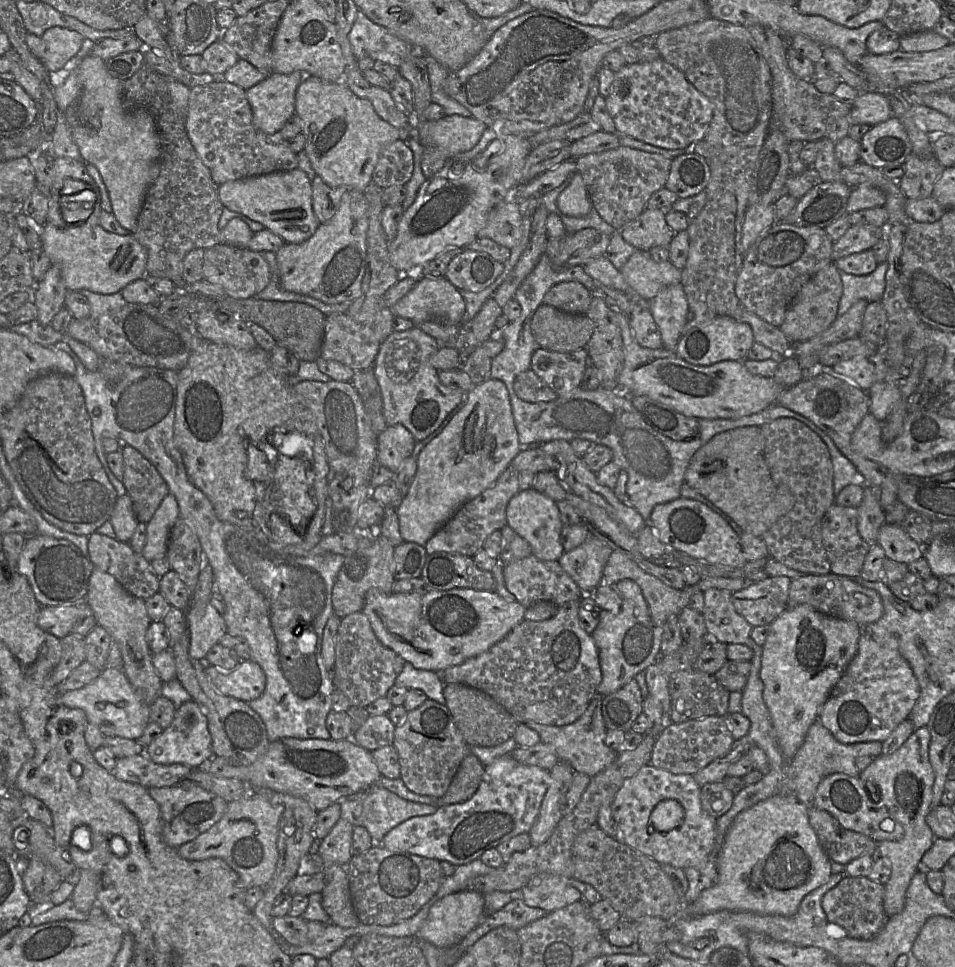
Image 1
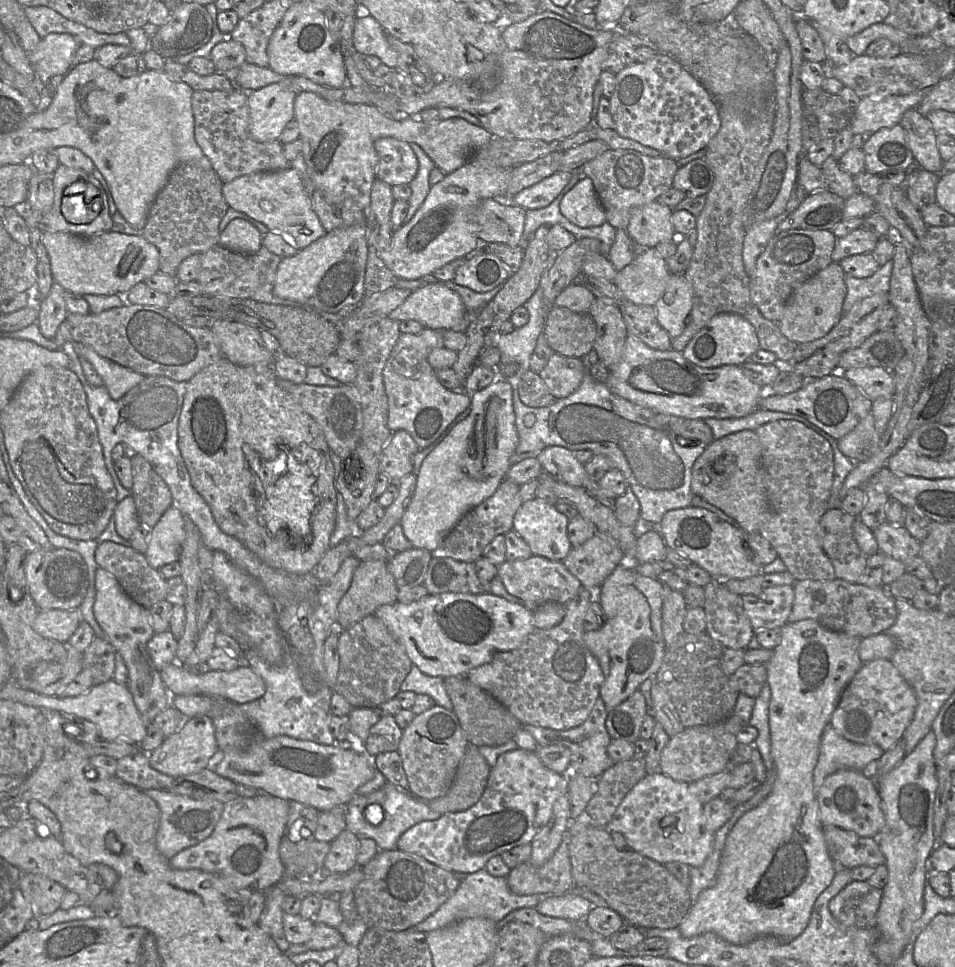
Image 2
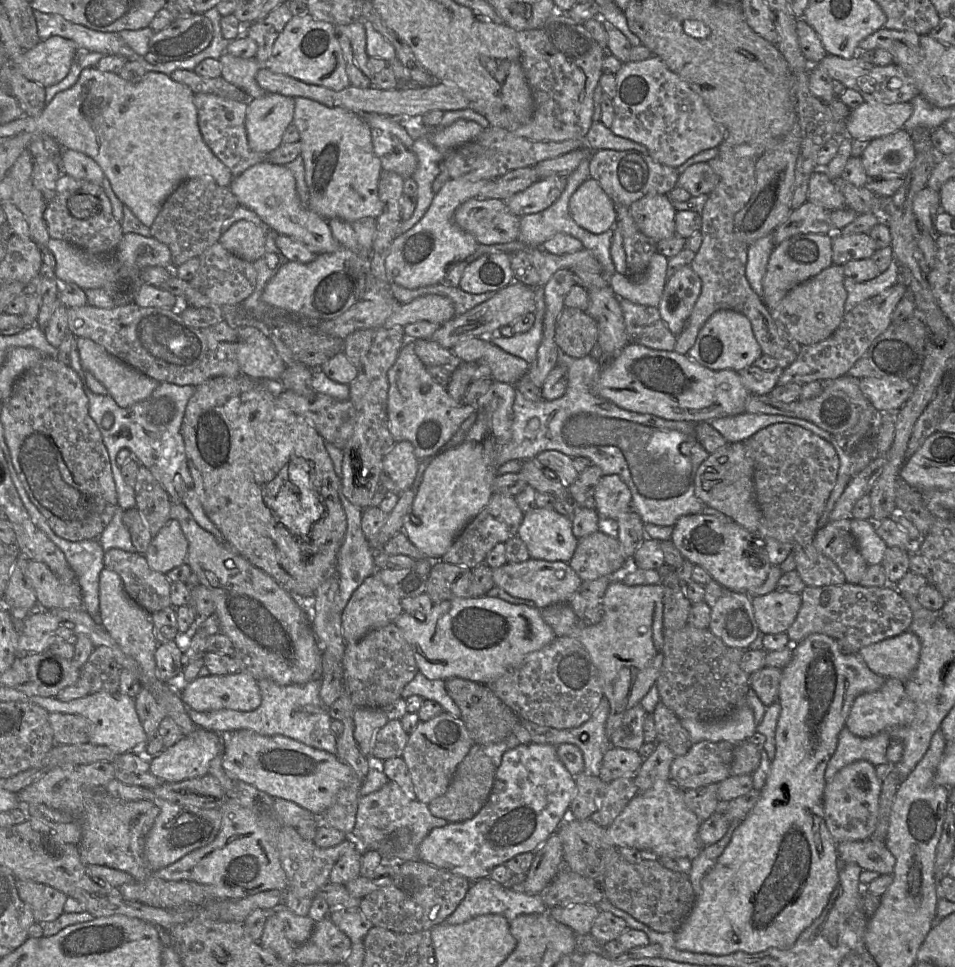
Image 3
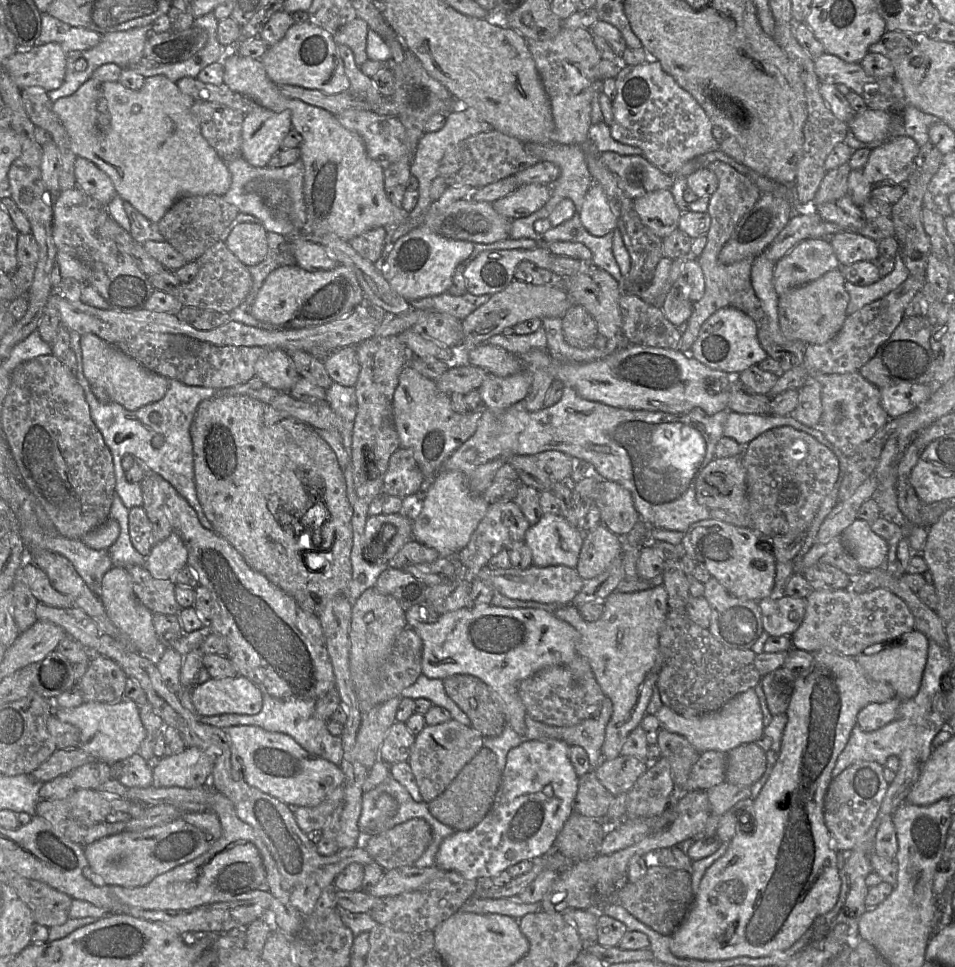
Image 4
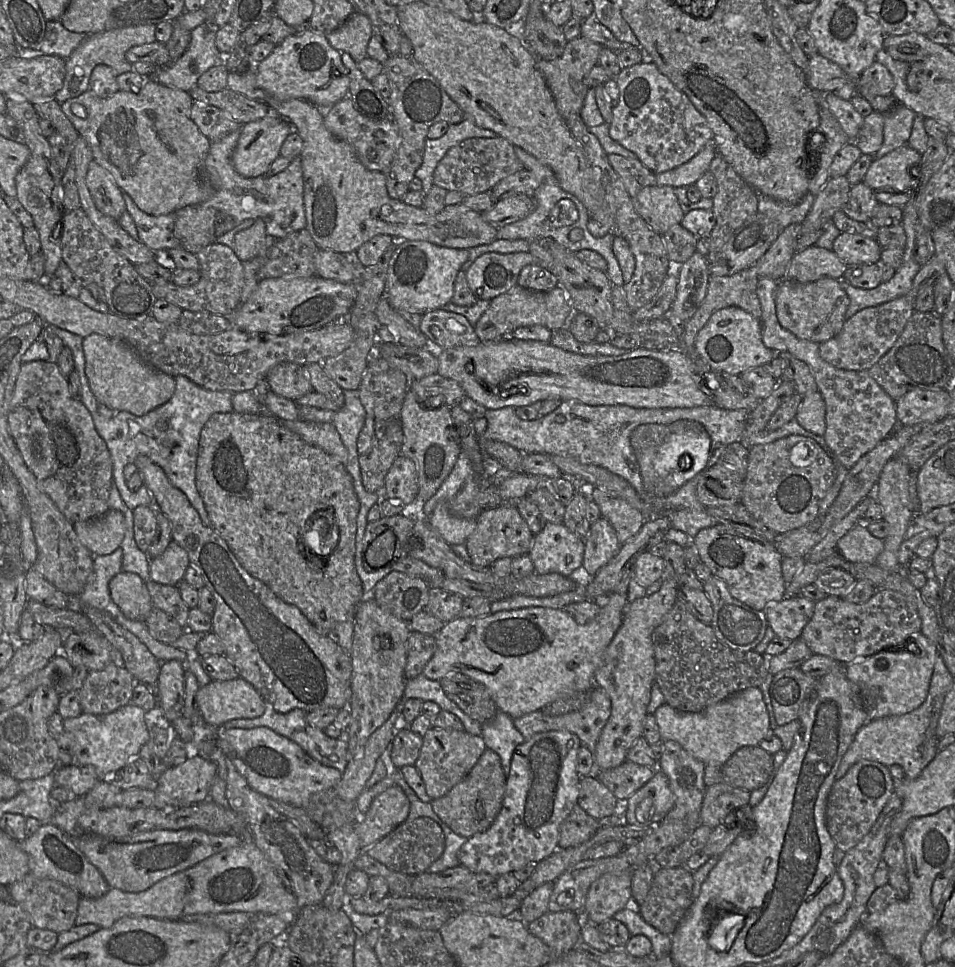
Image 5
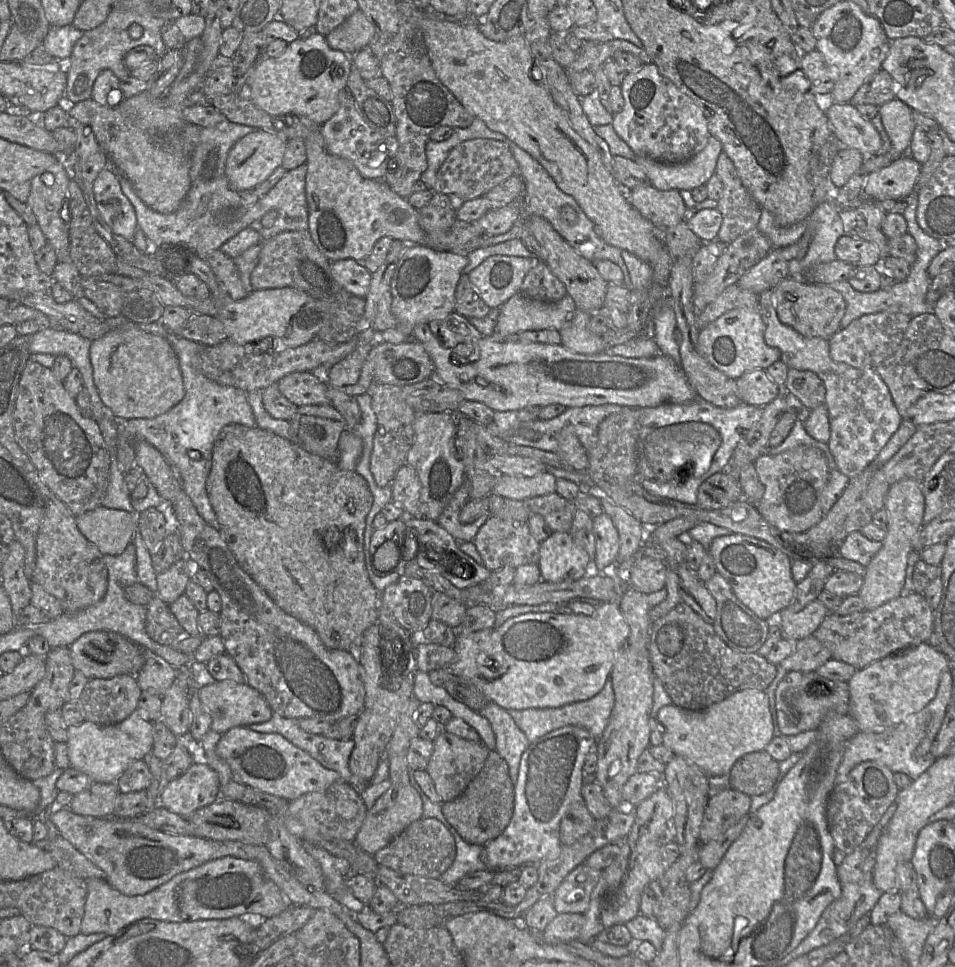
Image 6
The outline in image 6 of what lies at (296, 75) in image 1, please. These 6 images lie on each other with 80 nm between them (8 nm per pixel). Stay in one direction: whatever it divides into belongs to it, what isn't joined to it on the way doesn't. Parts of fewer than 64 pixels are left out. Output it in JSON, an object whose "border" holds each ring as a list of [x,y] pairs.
{"border":[[[255,129],[236,142],[228,154],[225,168],[230,187],[236,191],[246,191],[267,180],[282,165],[287,141],[262,129]]]}

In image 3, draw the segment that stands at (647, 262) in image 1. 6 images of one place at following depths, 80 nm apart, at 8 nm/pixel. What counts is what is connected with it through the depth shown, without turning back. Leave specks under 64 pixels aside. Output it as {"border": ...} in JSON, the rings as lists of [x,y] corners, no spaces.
{"border":[[[657,252],[651,257],[646,271],[635,277],[615,273],[608,278],[608,284],[619,299],[657,307],[667,282],[668,258]]]}

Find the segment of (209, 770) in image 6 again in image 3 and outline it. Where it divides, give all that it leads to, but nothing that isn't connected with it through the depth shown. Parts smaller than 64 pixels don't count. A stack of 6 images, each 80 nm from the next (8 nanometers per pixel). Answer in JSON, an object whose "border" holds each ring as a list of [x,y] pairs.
{"border":[[[201,727],[150,759],[151,773],[165,783],[199,778],[209,773],[210,762],[223,751],[221,734]]]}

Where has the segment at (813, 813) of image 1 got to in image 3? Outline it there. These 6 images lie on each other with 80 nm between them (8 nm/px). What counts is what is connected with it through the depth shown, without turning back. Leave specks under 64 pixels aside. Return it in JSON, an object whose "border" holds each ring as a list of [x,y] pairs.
{"border":[[[843,841],[836,844],[836,849],[845,863],[855,863],[863,870],[892,876],[895,858],[881,841]]]}

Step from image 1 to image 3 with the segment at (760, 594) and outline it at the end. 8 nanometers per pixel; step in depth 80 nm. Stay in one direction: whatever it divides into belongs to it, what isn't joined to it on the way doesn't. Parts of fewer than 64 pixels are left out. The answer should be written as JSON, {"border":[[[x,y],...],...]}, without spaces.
{"border":[[[775,590],[751,598],[754,617],[763,634],[786,633],[802,605],[800,594]]]}

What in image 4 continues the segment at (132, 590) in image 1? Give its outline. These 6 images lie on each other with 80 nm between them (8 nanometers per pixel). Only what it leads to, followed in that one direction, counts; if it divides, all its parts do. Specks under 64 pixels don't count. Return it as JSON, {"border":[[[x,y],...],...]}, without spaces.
{"border":[[[131,565],[126,568],[131,576],[133,591],[139,601],[151,612],[178,615],[182,609],[175,598],[173,579],[154,578],[145,566]]]}

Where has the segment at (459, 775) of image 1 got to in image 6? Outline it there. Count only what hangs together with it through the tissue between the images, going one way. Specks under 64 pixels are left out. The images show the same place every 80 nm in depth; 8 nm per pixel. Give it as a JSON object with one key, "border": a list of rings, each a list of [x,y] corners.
{"border":[[[490,750],[485,764],[464,792],[456,799],[441,803],[444,817],[467,842],[486,845],[508,826],[514,810],[514,782],[507,762],[495,750]]]}

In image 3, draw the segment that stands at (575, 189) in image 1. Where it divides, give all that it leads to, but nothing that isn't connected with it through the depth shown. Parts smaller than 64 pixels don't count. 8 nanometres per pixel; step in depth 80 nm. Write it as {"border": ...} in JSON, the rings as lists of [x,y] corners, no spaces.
{"border":[[[592,178],[583,182],[571,196],[569,214],[577,225],[592,234],[613,229],[617,222],[615,204]]]}

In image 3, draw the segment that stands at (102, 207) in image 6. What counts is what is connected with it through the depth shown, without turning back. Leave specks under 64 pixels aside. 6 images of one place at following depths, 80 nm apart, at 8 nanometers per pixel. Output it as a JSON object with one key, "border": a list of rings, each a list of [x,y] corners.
{"border":[[[61,149],[61,172],[78,179],[102,185],[105,174],[91,157],[71,149]]]}

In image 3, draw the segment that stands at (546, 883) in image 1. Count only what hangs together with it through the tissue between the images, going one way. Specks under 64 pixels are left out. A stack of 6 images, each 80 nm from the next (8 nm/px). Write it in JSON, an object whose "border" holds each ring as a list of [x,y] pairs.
{"border":[[[575,904],[567,907],[554,907],[547,913],[556,921],[571,928],[576,935],[591,934],[593,922],[600,911],[597,905]]]}

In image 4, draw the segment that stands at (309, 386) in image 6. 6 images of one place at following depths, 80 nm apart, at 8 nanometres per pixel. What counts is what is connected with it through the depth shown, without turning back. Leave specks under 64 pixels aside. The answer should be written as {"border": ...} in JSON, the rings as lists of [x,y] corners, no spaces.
{"border":[[[275,349],[260,357],[254,366],[255,377],[279,392],[289,392],[301,377],[289,355]]]}

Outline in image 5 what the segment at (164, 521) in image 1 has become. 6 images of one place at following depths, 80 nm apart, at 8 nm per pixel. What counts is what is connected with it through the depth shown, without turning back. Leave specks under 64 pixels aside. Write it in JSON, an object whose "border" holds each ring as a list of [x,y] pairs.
{"border":[[[173,540],[161,555],[150,559],[150,577],[162,585],[178,586],[189,566],[187,552]]]}

